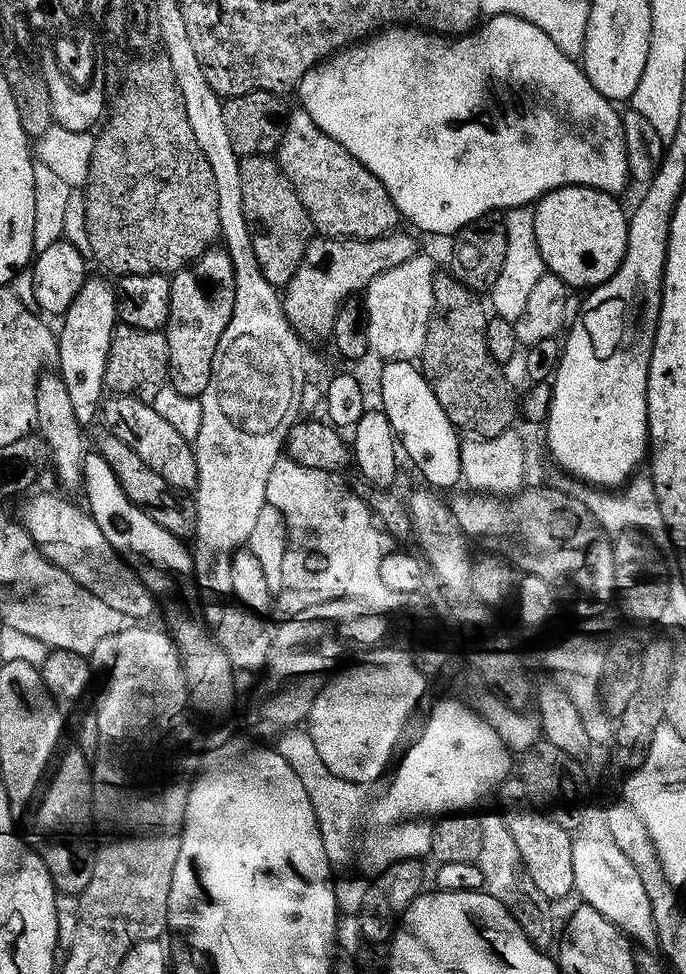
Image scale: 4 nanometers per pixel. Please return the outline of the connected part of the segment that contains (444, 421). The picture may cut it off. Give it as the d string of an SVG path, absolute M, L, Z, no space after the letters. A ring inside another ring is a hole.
M406 360L387 361L380 372L381 411L387 416L397 443L414 464L429 487L450 488L460 475L461 441L453 424L445 416L434 392L415 363Z

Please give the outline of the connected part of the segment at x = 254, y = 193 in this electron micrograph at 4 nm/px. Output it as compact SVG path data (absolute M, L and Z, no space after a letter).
M271 155L240 157L242 178L242 214L250 230L250 242L254 246L254 258L258 258L258 270L266 282L283 286L288 283L308 243L314 238L314 229L298 198L298 190L290 186L290 178Z

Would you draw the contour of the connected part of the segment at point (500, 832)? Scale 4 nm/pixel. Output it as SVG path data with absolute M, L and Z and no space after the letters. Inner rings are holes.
M484 814L480 816L480 821L482 822L482 854L478 863L484 875L486 891L504 903L506 910L518 922L520 929L528 935L528 941L535 948L551 949L558 940L556 916L552 913L553 901L548 900L546 894L542 894L542 890L538 890L534 878L530 876L530 870L526 870L526 862L522 860L522 853L514 842L514 834L510 834L507 819L503 815Z

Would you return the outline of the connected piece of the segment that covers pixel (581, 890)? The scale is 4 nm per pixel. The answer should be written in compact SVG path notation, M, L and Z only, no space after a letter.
M577 835L572 842L575 893L580 900L610 919L628 938L650 942L657 937L653 906L638 870L610 838Z

